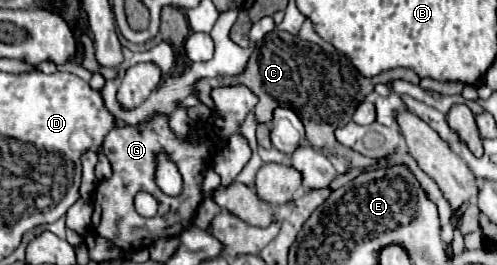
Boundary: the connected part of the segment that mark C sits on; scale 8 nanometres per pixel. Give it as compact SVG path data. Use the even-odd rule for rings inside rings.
M273 30L261 42L255 44L255 50L249 58L249 66L245 68L245 74L235 74L233 78L203 78L201 82L195 82L193 90L199 102L213 110L213 102L209 98L211 88L225 86L225 84L243 84L259 98L255 106L257 122L269 122L275 110L275 100L283 100L283 104L289 106L303 122L307 140L315 150L343 156L347 158L351 168L367 168L371 164L377 164L377 160L369 160L349 148L343 148L335 140L335 130L339 124L345 124L353 116L355 108L365 100L365 96L375 88L375 84L379 82L387 84L395 78L403 78L415 86L419 86L419 80L421 80L409 68L395 68L395 70L381 72L373 78L365 78L343 54L327 54L317 44L303 42L299 36Z

